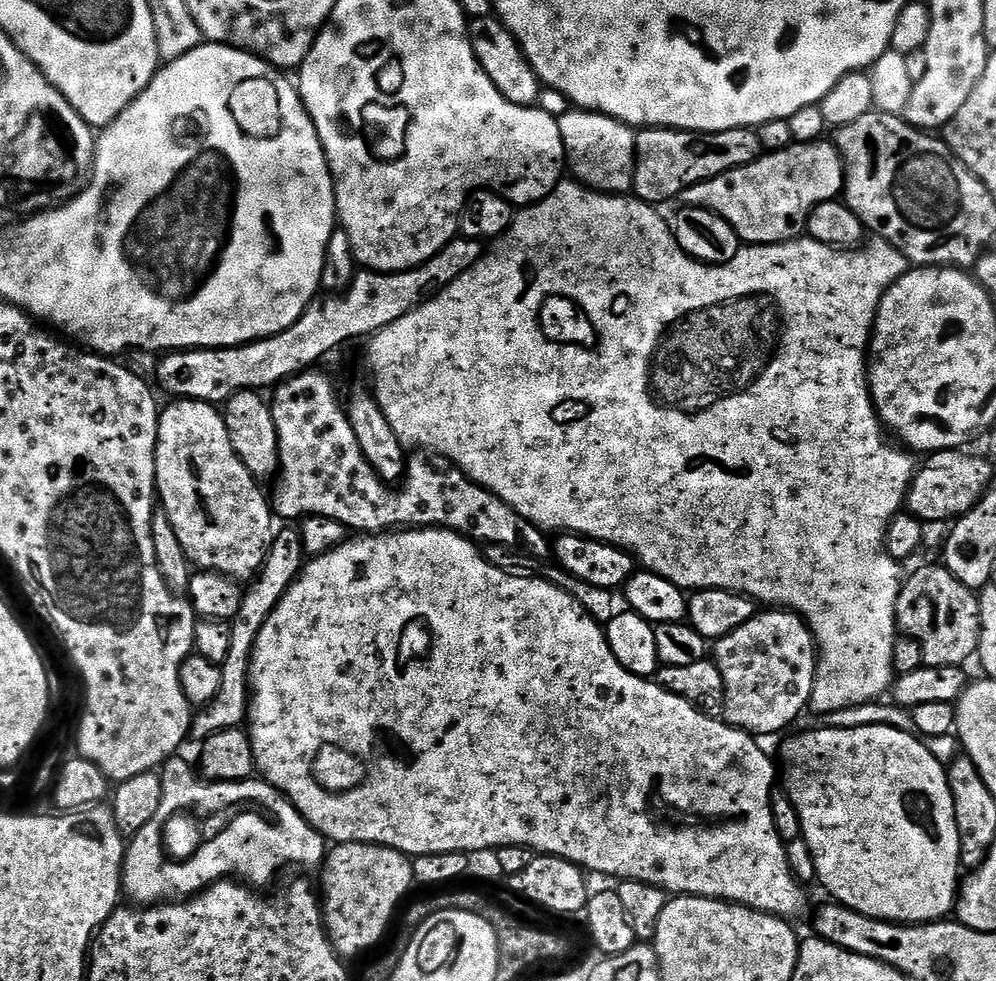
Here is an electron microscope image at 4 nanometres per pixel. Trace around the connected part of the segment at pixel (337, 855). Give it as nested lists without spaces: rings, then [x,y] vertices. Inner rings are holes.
[[[341,844],[327,853],[322,865],[324,931],[341,957],[356,956],[372,948],[384,936],[400,899],[414,888],[412,860],[381,844]]]

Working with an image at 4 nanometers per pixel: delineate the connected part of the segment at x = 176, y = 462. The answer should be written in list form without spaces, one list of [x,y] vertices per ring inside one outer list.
[[[176,398],[173,404],[160,413],[160,425],[156,435],[156,490],[162,511],[168,515],[186,550],[197,569],[215,570],[230,576],[237,582],[255,577],[264,564],[264,553],[272,543],[274,508],[260,493],[261,485],[255,476],[246,470],[230,442],[221,409],[204,400]]]

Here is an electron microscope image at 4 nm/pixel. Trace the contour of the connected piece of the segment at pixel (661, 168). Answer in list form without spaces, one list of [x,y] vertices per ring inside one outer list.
[[[645,128],[636,132],[636,170],[632,188],[639,199],[653,206],[675,201],[690,186],[731,168],[746,166],[762,154],[755,131],[735,128],[721,132],[682,132],[678,128]]]

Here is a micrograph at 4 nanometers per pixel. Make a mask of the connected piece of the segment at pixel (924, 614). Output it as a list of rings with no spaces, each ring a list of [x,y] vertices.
[[[920,568],[913,576],[911,573],[905,579],[898,594],[897,625],[904,620],[932,620],[932,632],[910,634],[910,630],[905,630],[903,635],[922,646],[922,656],[927,667],[948,666],[948,648],[938,648],[938,634],[934,634],[934,624],[936,620],[980,620],[980,597],[973,589],[958,582],[958,578],[954,578],[954,574],[948,568]]]

